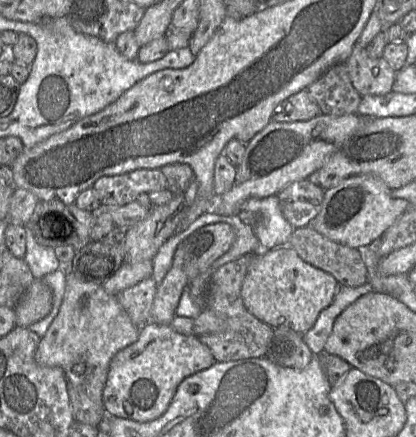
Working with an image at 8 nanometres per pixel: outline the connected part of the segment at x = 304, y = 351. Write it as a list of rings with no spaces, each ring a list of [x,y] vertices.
[[[280,326],[274,328],[265,357],[281,366],[302,369],[310,364],[313,353],[301,334]]]

